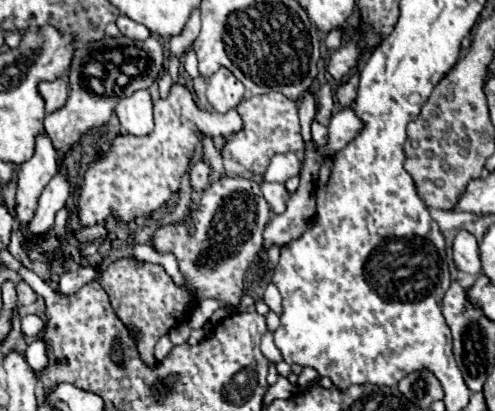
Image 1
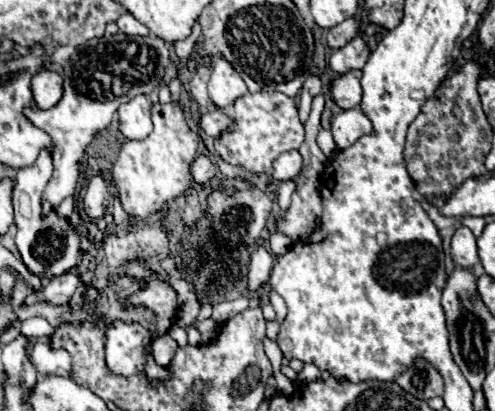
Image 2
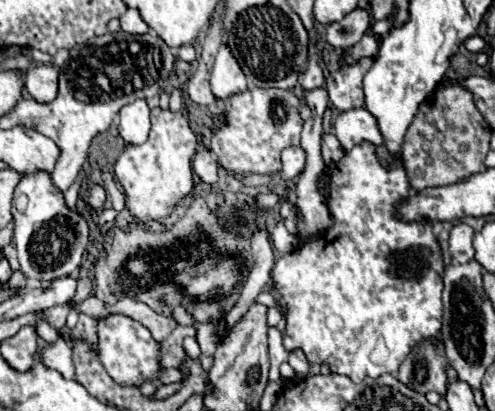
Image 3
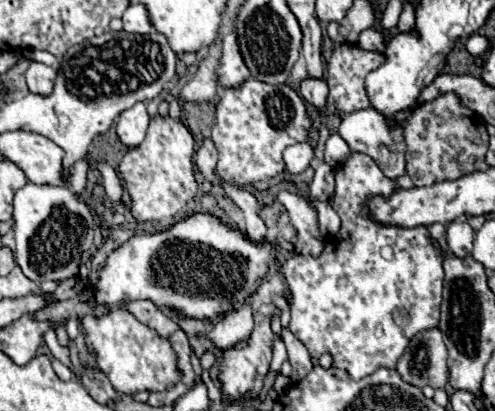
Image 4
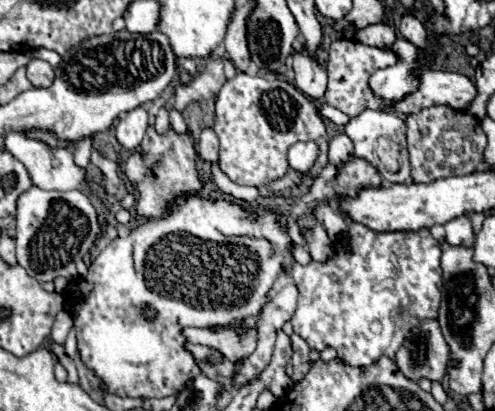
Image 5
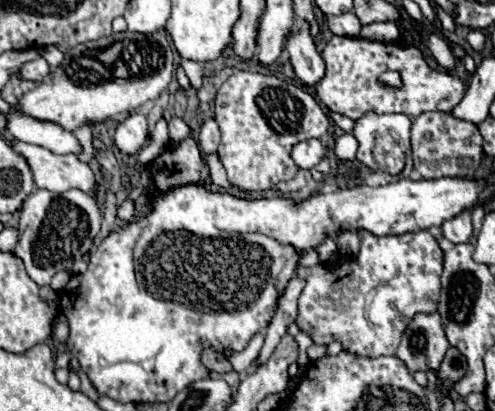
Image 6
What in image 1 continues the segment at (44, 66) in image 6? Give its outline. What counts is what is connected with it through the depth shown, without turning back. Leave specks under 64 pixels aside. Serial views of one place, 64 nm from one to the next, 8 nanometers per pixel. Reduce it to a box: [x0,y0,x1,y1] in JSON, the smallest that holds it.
[38,78,68,112]

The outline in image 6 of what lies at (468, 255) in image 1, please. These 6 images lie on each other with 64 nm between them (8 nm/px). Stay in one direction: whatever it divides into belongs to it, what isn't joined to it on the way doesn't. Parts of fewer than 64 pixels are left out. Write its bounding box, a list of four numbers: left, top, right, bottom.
[442,210,472,244]

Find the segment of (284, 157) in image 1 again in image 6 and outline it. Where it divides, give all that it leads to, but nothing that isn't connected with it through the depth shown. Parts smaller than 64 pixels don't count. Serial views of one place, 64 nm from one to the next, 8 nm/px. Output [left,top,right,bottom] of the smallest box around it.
[292,140,326,170]

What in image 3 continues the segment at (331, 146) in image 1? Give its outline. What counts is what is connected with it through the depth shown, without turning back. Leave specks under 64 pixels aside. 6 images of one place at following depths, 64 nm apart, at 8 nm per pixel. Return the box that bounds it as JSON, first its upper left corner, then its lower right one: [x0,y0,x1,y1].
[334,108,396,168]

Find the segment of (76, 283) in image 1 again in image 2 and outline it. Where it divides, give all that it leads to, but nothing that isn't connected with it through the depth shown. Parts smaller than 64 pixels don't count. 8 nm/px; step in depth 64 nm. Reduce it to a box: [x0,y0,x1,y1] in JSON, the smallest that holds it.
[22,272,82,306]

